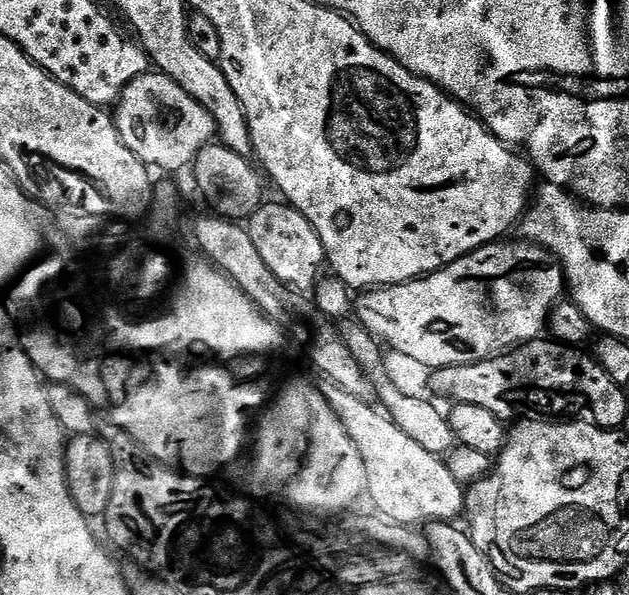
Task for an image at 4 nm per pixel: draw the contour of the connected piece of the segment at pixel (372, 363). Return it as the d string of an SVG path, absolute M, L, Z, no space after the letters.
M355 322L344 323L341 331L345 343L351 350L351 354L355 356L355 360L358 360L360 367L363 368L365 374L368 375L373 386L376 388L377 399L380 405L384 408L384 411L389 415L394 424L396 424L401 431L407 433L407 436L409 436L411 440L422 445L427 452L438 456L445 456L451 453L456 447L457 441L446 415L443 412L441 414L434 405L435 403L431 400L418 400L399 392L395 384L393 384L392 380L390 380L385 373L385 354L378 339L374 338L365 327Z

